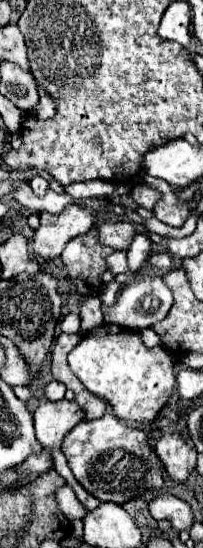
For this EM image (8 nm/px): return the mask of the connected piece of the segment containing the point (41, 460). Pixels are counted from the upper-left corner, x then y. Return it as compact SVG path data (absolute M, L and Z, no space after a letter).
M44 451L42 455L28 457L28 459L20 465L20 469L22 469L24 473L44 473L44 471L48 471L50 467L52 467L52 457L50 457L48 451Z

